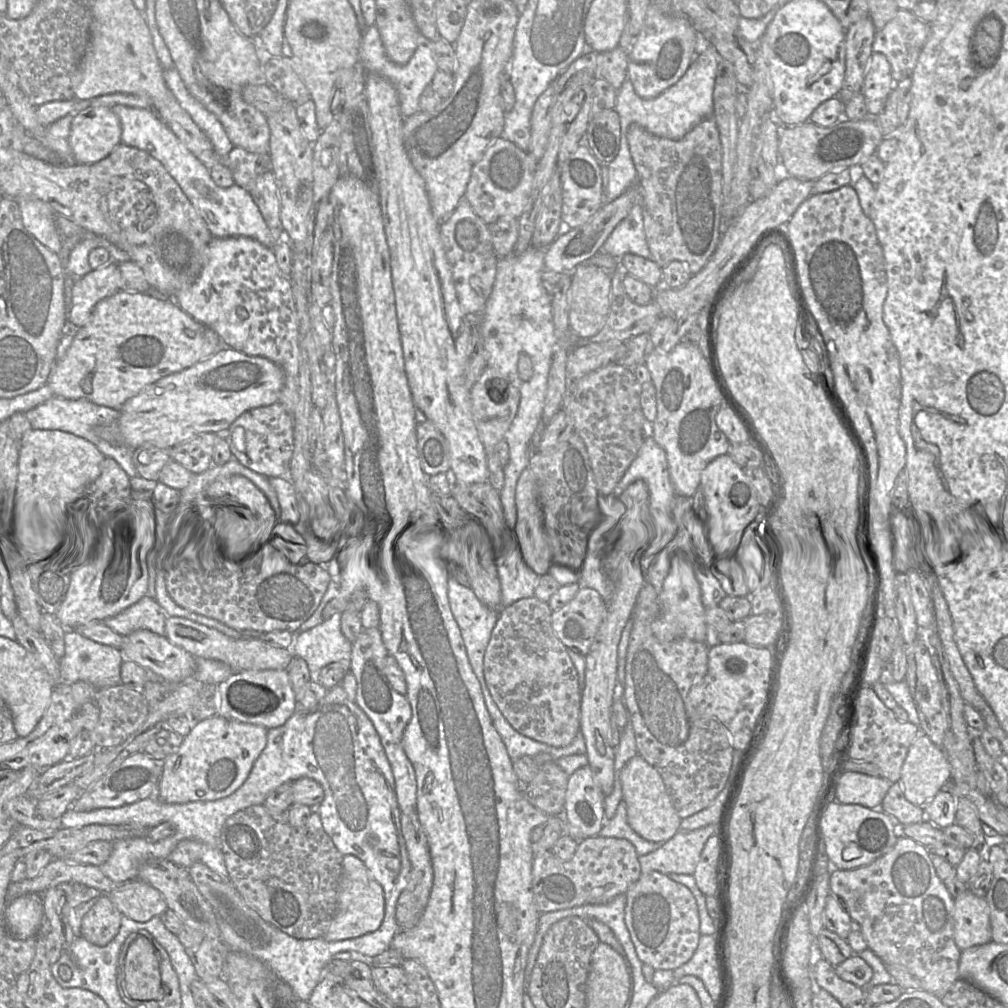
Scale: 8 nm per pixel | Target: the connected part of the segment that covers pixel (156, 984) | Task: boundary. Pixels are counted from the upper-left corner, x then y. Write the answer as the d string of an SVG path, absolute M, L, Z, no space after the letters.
M137 937L125 957L127 994L136 1000L156 1000L161 990L159 961L151 941Z

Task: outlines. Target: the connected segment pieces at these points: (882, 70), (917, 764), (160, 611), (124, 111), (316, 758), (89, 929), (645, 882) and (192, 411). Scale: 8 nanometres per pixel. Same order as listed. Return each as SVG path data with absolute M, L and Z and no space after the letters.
M873 52L861 90L865 97L868 117L877 117L882 112L894 84L887 57L880 52Z
M924 733L909 747L907 756L901 768L898 781L905 798L916 806L925 806L940 790L946 788L951 781L951 767L943 748L936 746Z
M145 588L131 604L107 617L105 624L116 633L127 636L139 629L148 629L165 636L166 613L156 595Z
M114 105L111 109L121 123L121 143L146 151L162 163L203 218L213 237L248 237L268 248L273 248L275 244L273 244L266 222L247 190L236 184L228 188L217 186L211 177L210 169L187 149L152 109L123 105Z
M340 684L329 689L322 700L311 708L299 707L298 704L294 714L283 725L268 730L266 746L255 760L247 779L227 797L212 801L165 803L156 796L150 796L116 808L100 808L84 812L69 808L59 819L61 828L80 828L86 825L100 824L145 826L151 829L162 822L171 822L175 825L174 834L159 841L151 841L146 837L131 837L112 842L113 849L109 858L98 867L113 882L122 884L138 878L139 867L145 861L154 858L168 858L181 840L195 839L212 847L221 848L221 830L231 815L247 807L263 804L267 796L280 785L304 777L317 781L324 790L324 798L319 804L317 812L321 817L324 831L331 838L335 847L342 856L354 855L359 858L371 876L382 886L385 897L385 913L384 919L376 931L357 938L326 941L323 937L314 939L294 937L294 940L304 943L304 945L321 943L322 947L329 948L329 952L334 958L336 953L343 951L359 952L369 959L373 958L388 950L395 935L401 931L396 921L395 910L398 898L407 886L411 864L401 829L401 811L397 801L394 776L385 750L371 720L354 701L348 698Z
M102 893L82 918L81 936L96 946L104 947L119 932L122 917L109 894Z
M658 871L643 873L626 891L625 923L639 959L655 970L675 970L697 949L700 919L692 892Z
M222 347L203 361L159 379L129 399L118 413L115 423L110 425L111 428L106 428L107 440L134 453L137 450L172 452L185 441L203 433L225 437L232 426L245 415L277 403L283 384L283 371L274 362Z

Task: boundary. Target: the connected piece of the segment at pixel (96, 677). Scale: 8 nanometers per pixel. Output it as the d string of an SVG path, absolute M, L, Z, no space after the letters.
M65 627L64 655L59 660L60 681L67 683L86 681L97 688L117 685L121 682L122 661L123 655L119 648L85 637L78 628Z

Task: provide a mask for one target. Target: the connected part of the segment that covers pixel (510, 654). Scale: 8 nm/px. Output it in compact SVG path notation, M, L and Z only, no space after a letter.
M533 595L500 608L484 655L484 677L494 702L516 731L563 747L579 731L582 694L577 669L552 628L548 601Z

